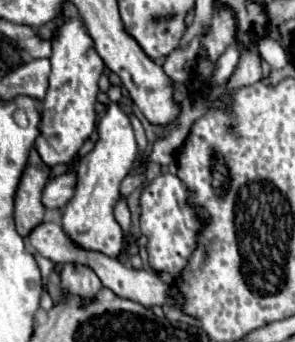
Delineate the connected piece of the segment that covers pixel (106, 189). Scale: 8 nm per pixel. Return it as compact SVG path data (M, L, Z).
M112 103L106 115L100 119L98 135L100 139L96 147L84 159L80 159L80 165L76 169L78 183L70 203L66 203L66 207L62 209L62 229L66 231L70 241L76 243L76 247L86 247L86 251L102 251L104 255L118 257L122 251L122 229L116 223L112 209L120 195L120 183L132 169L138 147L130 119L116 103Z

